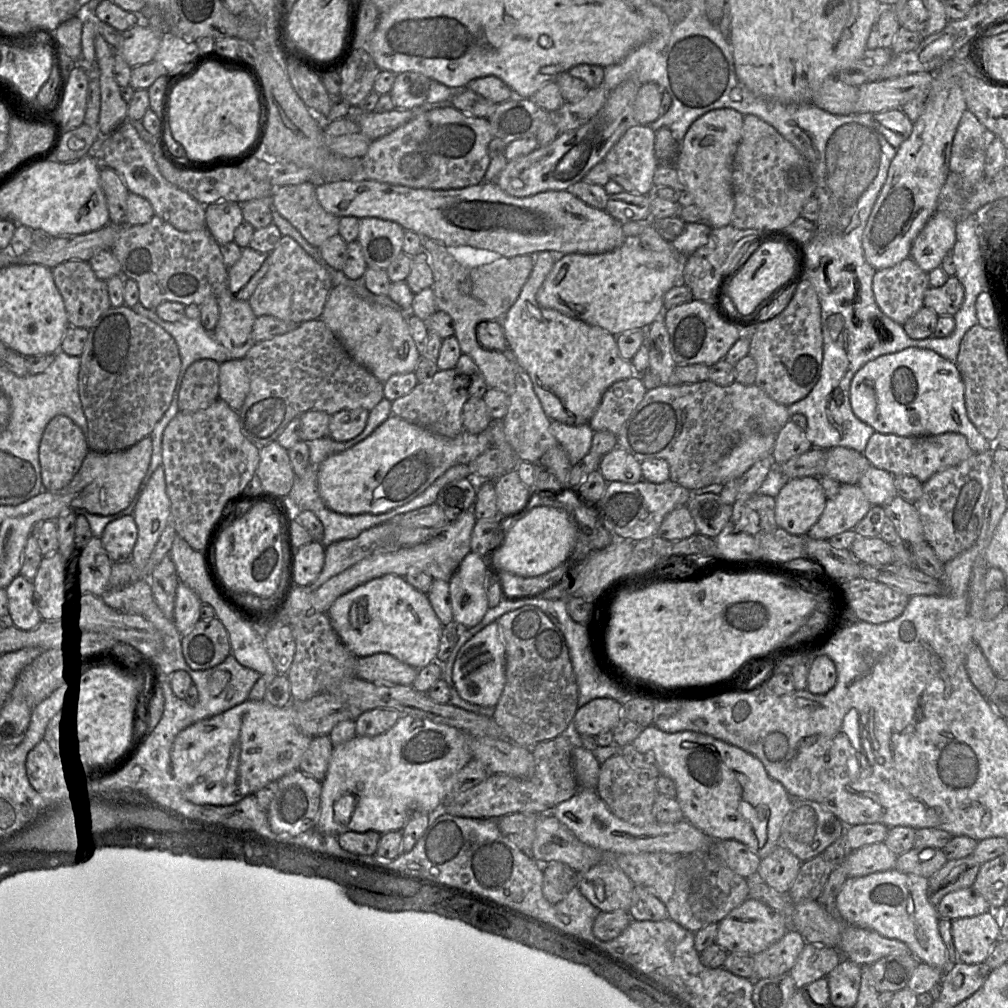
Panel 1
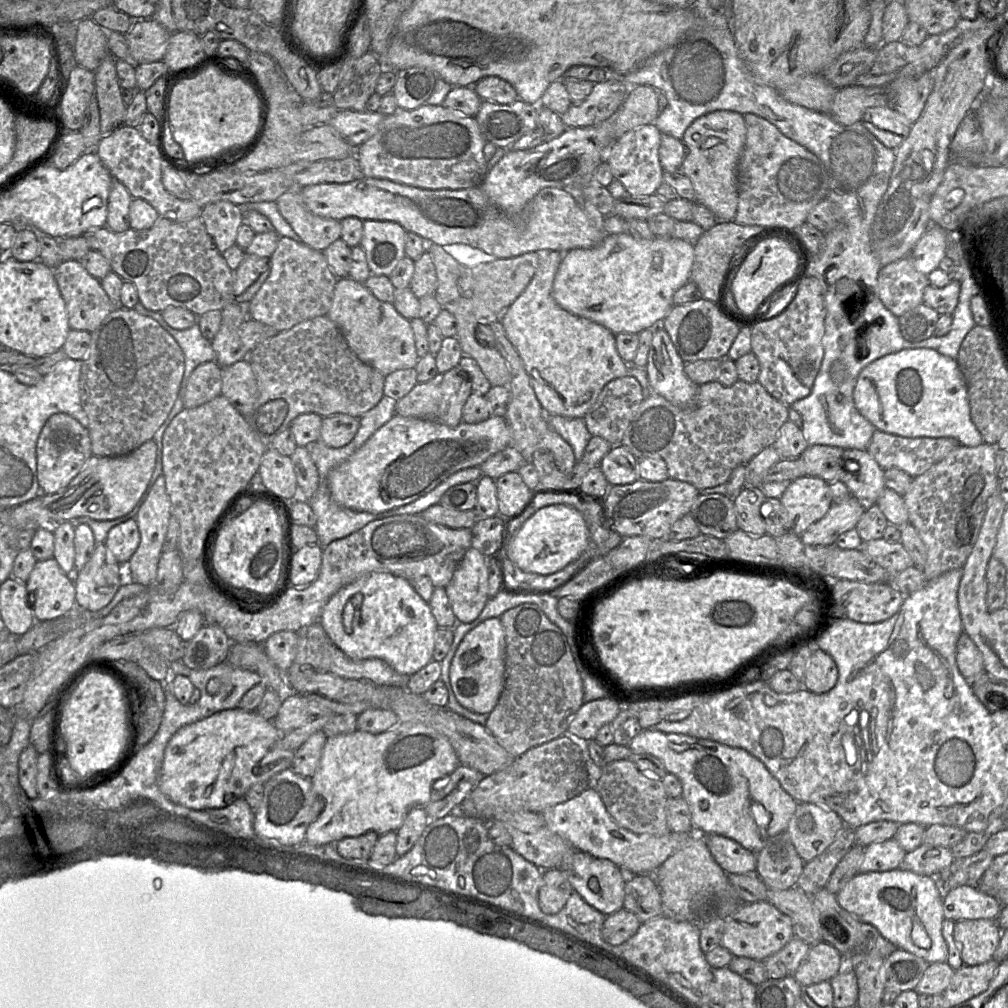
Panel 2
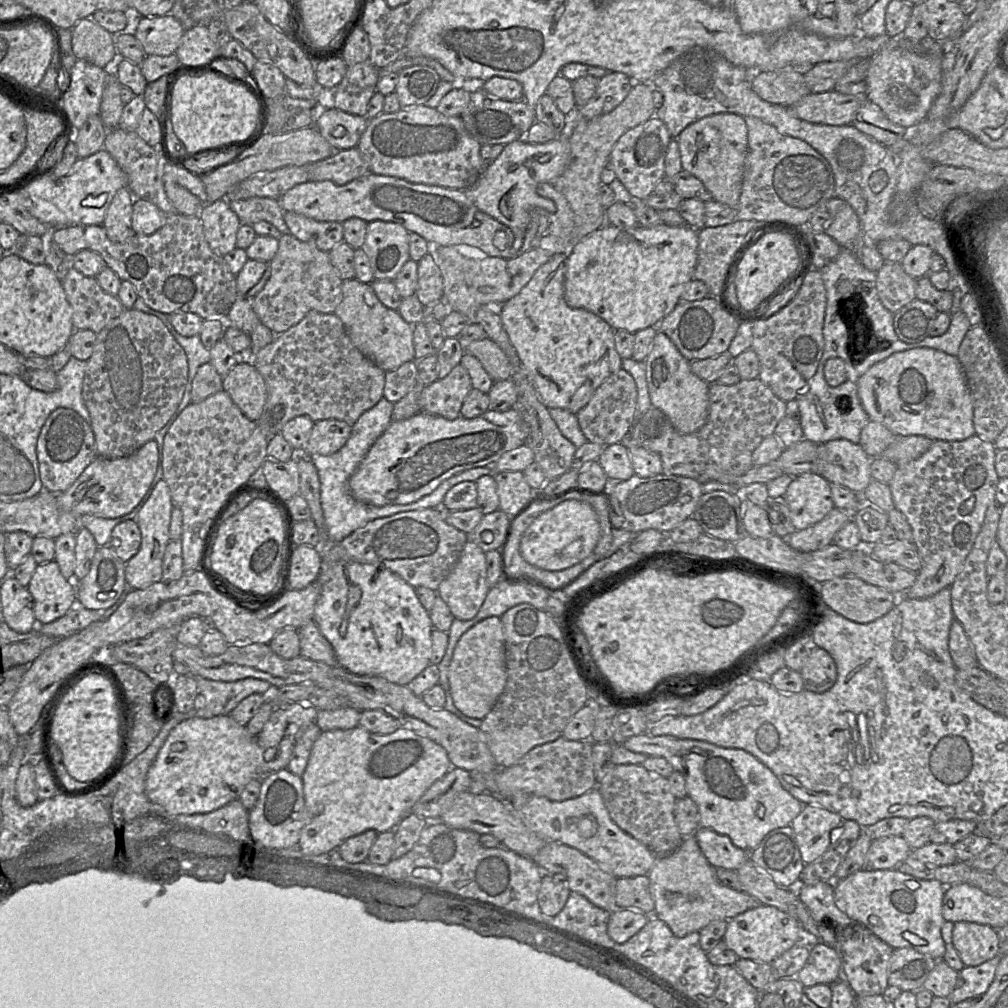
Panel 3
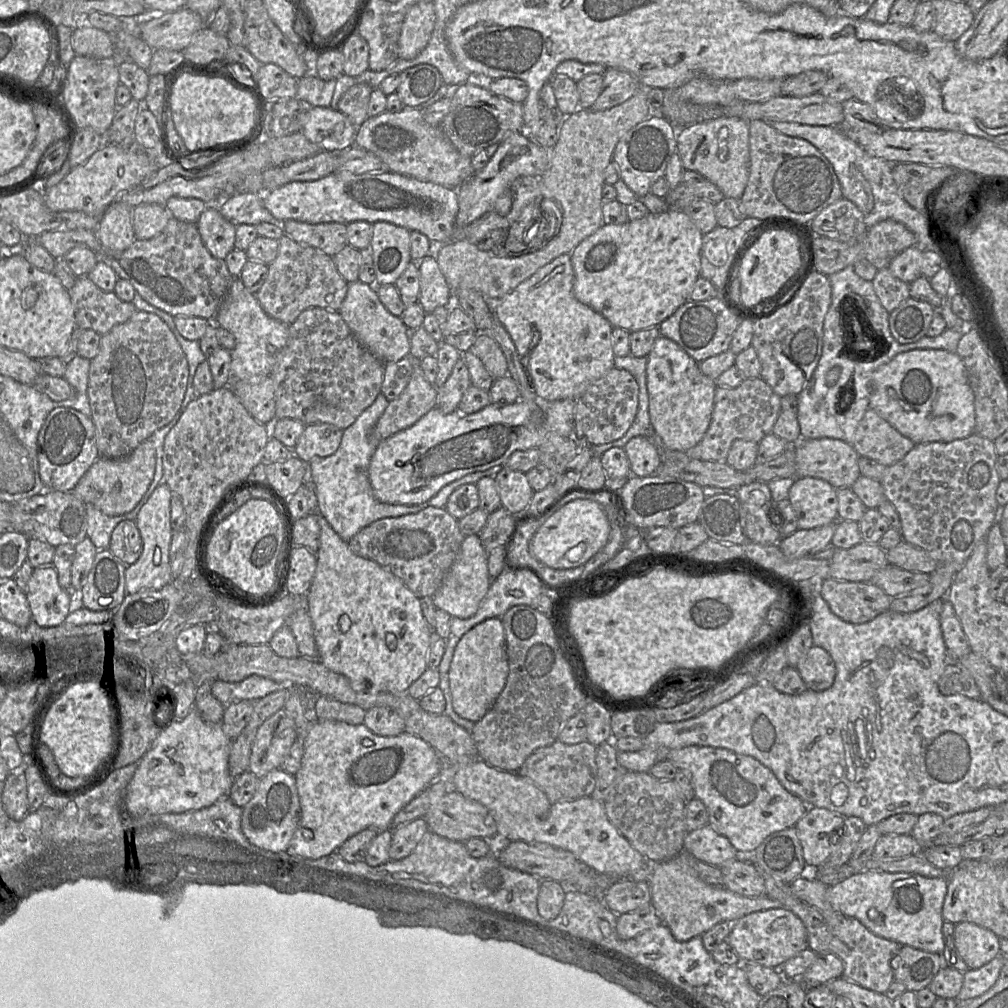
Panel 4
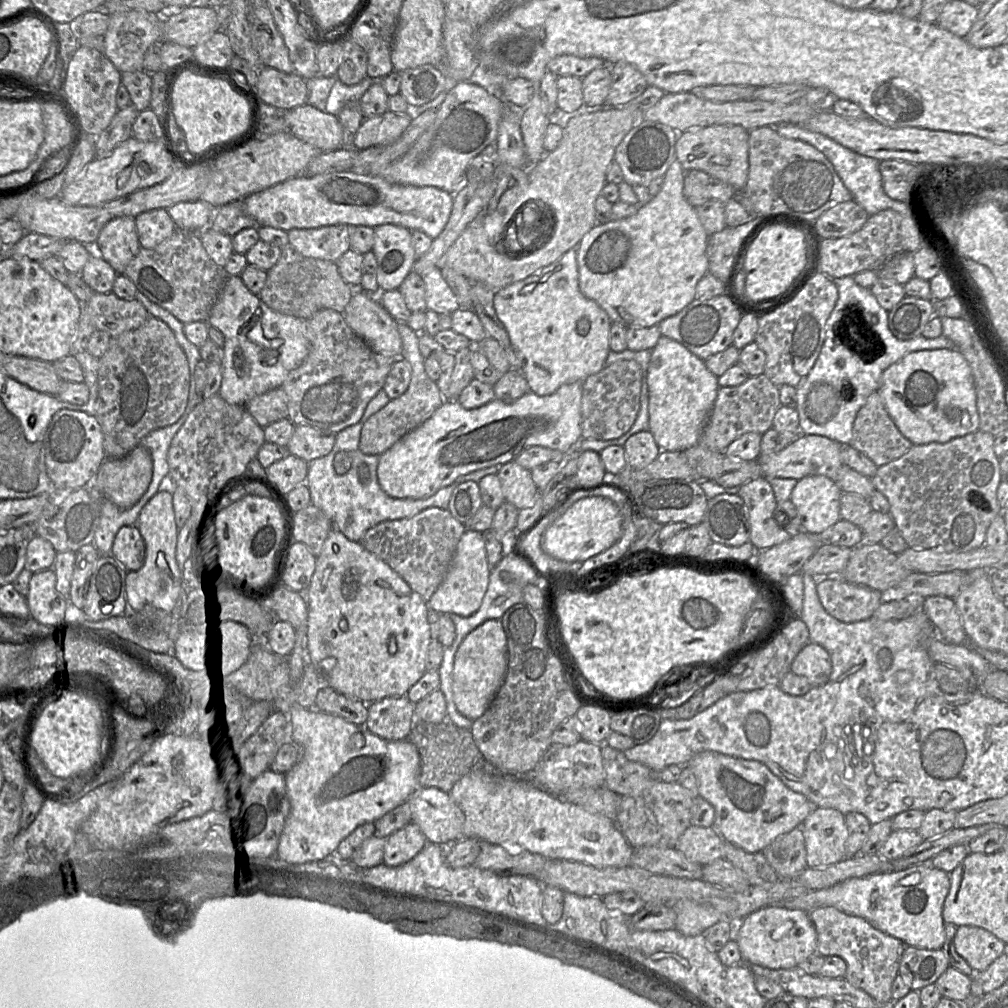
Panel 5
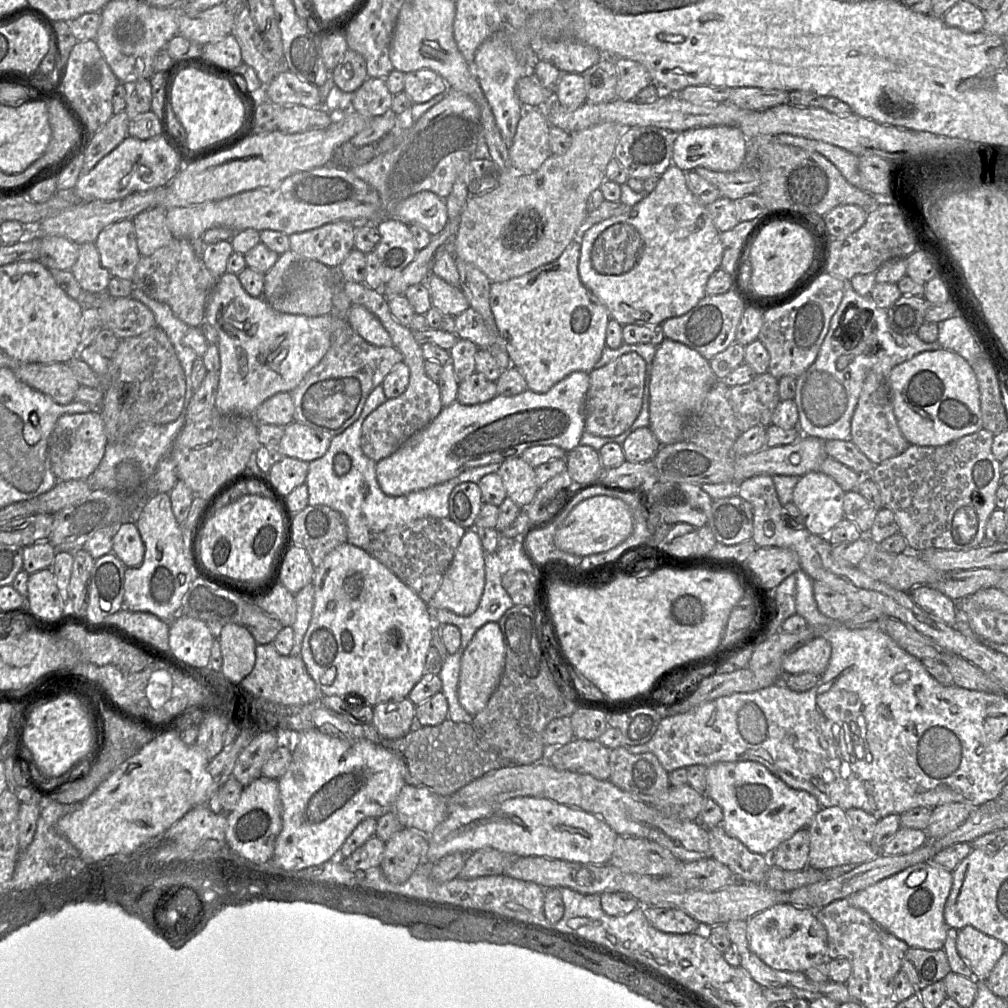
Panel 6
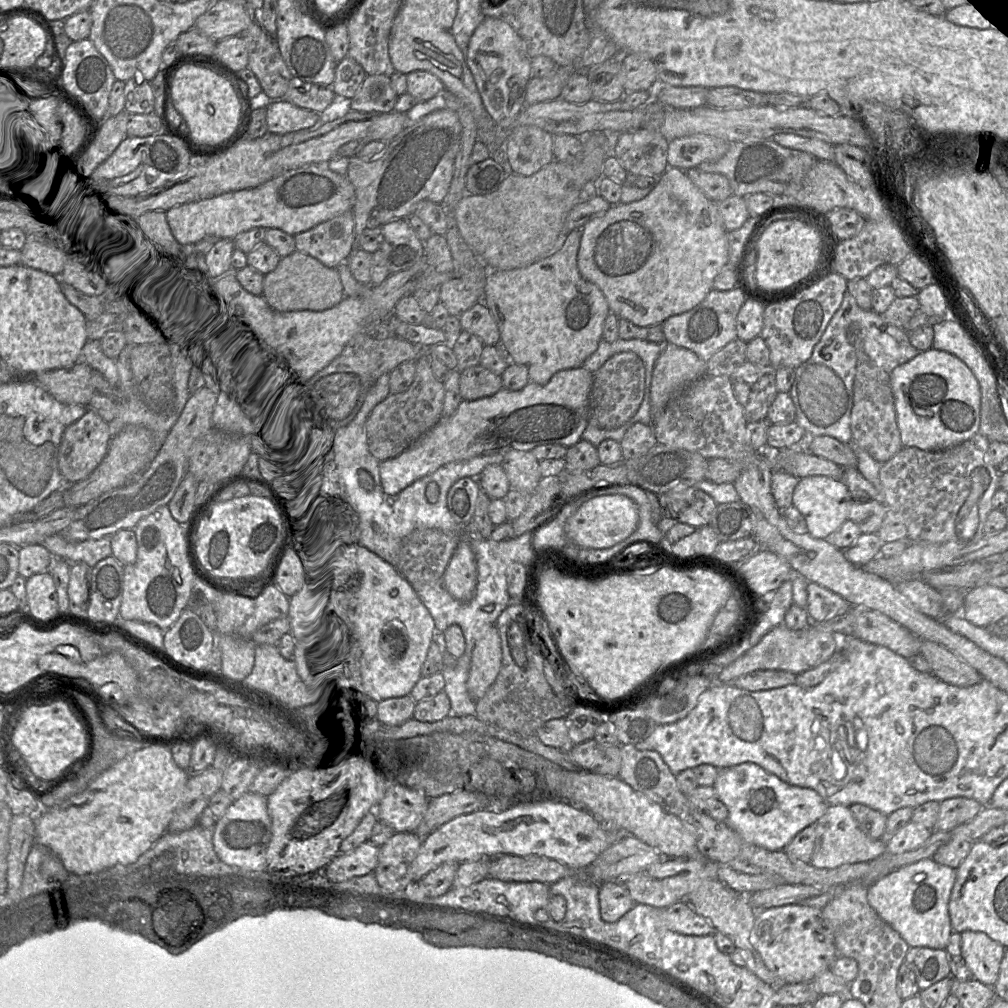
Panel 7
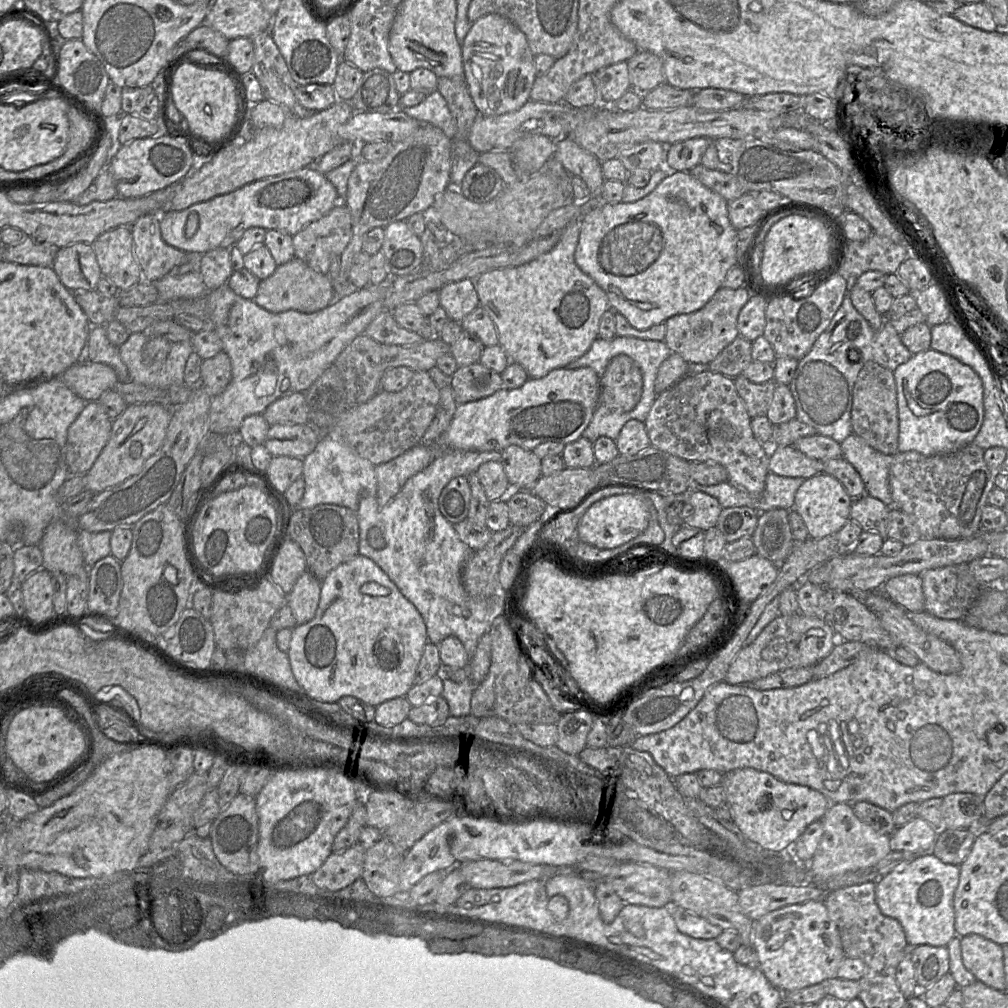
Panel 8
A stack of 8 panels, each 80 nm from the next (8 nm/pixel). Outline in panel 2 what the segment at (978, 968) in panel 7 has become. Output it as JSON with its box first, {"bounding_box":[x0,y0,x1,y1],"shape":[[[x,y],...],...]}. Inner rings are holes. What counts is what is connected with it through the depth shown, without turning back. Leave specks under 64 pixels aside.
{"bounding_box":[954,920,1002,966],"shape":[[[960,920],[954,925],[954,941],[965,966],[993,960],[1002,930],[996,920]]]}

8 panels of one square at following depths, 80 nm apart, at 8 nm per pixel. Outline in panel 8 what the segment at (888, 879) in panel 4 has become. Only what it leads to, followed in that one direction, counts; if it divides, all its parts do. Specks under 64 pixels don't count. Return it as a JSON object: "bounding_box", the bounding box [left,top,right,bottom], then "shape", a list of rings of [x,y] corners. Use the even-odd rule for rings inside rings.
{"bounding_box":[875,853,959,948],"shape":[[[926,853],[875,882],[877,906],[883,915],[900,923],[909,948],[920,945],[947,947],[956,936],[953,898],[959,875],[959,866],[944,863],[932,853]]]}

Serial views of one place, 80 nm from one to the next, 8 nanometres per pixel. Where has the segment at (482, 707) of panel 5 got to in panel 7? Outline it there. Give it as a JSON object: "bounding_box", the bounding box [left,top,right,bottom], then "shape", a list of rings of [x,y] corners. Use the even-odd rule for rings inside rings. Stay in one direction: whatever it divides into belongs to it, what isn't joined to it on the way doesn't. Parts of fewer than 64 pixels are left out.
{"bounding_box":[467,626,502,702],"shape":[[[492,626],[472,652],[467,689],[476,702],[495,682],[502,664],[501,639],[497,628]]]}

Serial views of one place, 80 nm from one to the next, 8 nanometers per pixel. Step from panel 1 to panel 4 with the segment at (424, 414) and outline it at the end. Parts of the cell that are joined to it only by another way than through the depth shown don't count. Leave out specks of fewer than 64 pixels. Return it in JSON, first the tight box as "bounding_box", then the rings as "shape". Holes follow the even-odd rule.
{"bounding_box":[435,354,470,414],"shape":[[[461,354],[444,385],[437,388],[435,408],[445,414],[456,411],[463,394],[470,385],[469,371]]]}

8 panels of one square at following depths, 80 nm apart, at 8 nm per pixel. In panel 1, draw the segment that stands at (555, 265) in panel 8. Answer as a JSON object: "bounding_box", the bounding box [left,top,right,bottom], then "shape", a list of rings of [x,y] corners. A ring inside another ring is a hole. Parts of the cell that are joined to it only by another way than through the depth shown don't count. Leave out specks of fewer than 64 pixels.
{"bounding_box":[501,251,635,425],"shape":[[[542,251],[534,256],[533,269],[524,284],[516,302],[501,319],[508,349],[520,366],[529,375],[546,416],[552,421],[567,425],[589,422],[600,404],[604,392],[615,382],[632,377],[635,373],[631,361],[624,360],[619,353],[616,336],[604,329],[566,316],[556,310],[542,307],[536,300],[536,293],[551,271],[555,261],[566,254],[556,251]]]}

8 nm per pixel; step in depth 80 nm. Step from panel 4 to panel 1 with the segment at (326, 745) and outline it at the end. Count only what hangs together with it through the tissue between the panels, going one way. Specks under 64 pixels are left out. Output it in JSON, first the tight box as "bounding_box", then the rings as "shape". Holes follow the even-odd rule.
{"bounding_box":[315,714,473,836],"shape":[[[401,714],[397,723],[387,732],[377,736],[355,736],[351,740],[333,748],[326,775],[321,781],[322,793],[320,796],[320,809],[315,827],[320,832],[333,836],[338,836],[351,831],[358,833],[375,831],[381,835],[392,831],[402,831],[413,812],[421,811],[433,816],[441,810],[449,793],[449,778],[457,774],[472,759],[473,756],[469,747],[469,738],[463,731],[453,726],[435,723],[426,717],[412,714]]]}

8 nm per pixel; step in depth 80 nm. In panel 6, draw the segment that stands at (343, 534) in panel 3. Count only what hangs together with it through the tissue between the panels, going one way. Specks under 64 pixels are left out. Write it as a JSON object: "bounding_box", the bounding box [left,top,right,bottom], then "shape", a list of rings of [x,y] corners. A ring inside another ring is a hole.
{"bounding_box":[305,385,501,552],"shape":[[[378,385],[375,387],[367,397],[358,419],[342,433],[332,437],[327,452],[321,458],[308,463],[308,473],[305,480],[305,484],[308,488],[308,505],[324,505],[340,512],[344,516],[347,525],[347,542],[356,547],[362,548],[367,552],[373,535],[384,531],[387,528],[402,527],[403,525],[407,525],[424,517],[449,517],[448,500],[450,493],[457,485],[464,482],[473,482],[478,484],[483,476],[497,472],[501,466],[501,463],[491,463],[485,466],[471,468],[444,483],[437,484],[426,489],[413,491],[409,494],[398,497],[387,496],[381,490],[376,478],[377,462],[367,457],[361,448],[361,430],[365,419],[371,412],[383,404],[386,399],[383,386]]]}

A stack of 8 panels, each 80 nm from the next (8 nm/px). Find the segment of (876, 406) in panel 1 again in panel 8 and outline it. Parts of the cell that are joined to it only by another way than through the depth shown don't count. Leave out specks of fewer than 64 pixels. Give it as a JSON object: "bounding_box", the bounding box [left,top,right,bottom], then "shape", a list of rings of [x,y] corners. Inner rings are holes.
{"bounding_box":[894,349,984,456],"shape":[[[928,349],[914,354],[894,371],[899,418],[898,451],[916,451],[925,456],[954,453],[972,443],[984,420],[983,382],[968,365],[956,358]]]}

